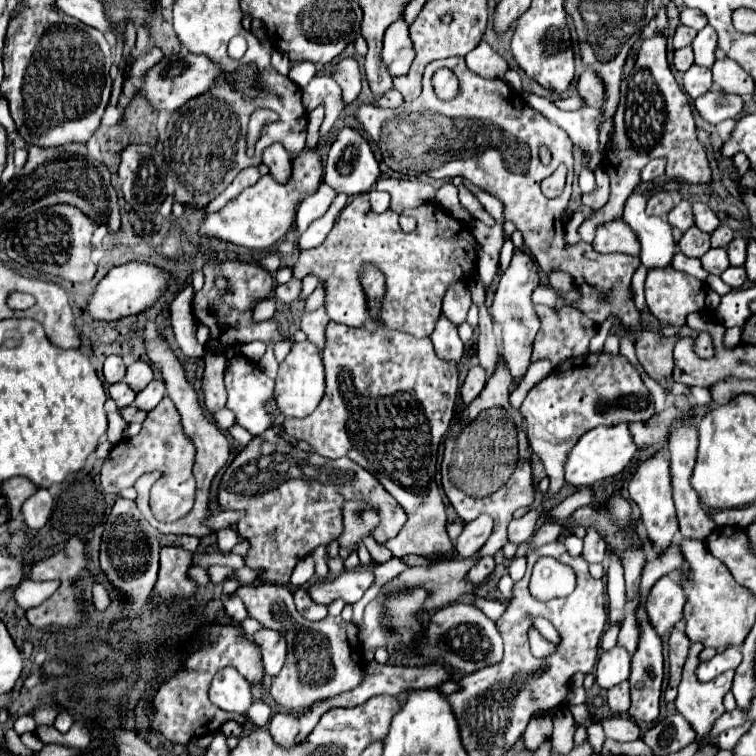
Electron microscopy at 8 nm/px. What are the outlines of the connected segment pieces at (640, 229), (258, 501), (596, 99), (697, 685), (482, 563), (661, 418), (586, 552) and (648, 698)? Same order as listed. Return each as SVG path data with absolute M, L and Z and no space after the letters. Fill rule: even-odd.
M633 192L625 202L623 220L633 228L641 242L641 264L647 270L653 270L671 264L677 244L671 236L671 226L665 220L645 214L645 202L647 200L639 192Z
M273 430L255 436L225 470L219 484L221 508L247 512L237 524L239 534L251 542L247 566L267 570L261 580L271 584L287 584L299 560L317 546L339 538L343 530L341 504L353 498L365 498L379 508L381 524L373 532L377 542L393 538L403 528L407 520L403 508L383 490L375 476L349 458L329 460L315 452L299 454L291 442Z
M587 68L587 70L581 74L579 84L577 84L577 90L579 90L579 94L585 98L587 106L601 106L601 104L603 104L603 98L607 98L603 80L597 78L595 70L591 70L591 68Z
M693 644L693 646L691 646L689 658L687 658L687 662L685 662L685 668L683 668L683 680L681 680L681 684L679 684L679 694L677 694L677 700L675 700L675 706L677 706L679 714L685 716L687 722L691 724L691 728L697 732L699 750L707 746L707 742L709 742L709 732L711 732L715 720L725 712L725 708L723 708L723 696L731 690L731 682L733 682L733 670L727 670L727 672L719 674L717 678L713 678L713 680L701 684L701 682L695 678L695 668L697 668L697 664L699 664L697 654L699 654L701 650L703 650L701 644Z
M481 558L481 560L473 566L473 570L467 574L467 578L469 578L471 582L481 582L481 580L487 578L493 570L495 570L495 560L493 560L493 558Z
M667 408L665 412L661 412L659 416L649 418L647 422L629 424L629 430L633 434L635 444L637 446L647 446L645 456L651 456L659 448L659 442L661 442L661 438L667 436L669 426L671 426L675 416L677 416L677 412L673 408Z
M587 528L586 536L583 539L584 549L582 555L589 564L602 563L603 562L603 548L605 548L605 542L603 538L597 534L595 528Z
M639 606L639 610L637 610L637 620L639 620L639 626L641 626L641 640L639 640L639 648L637 648L637 652L631 660L631 676L629 676L631 708L627 710L627 714L637 722L653 722L659 716L663 692L663 644L661 644L661 638L657 636L657 632L647 622L643 606Z

